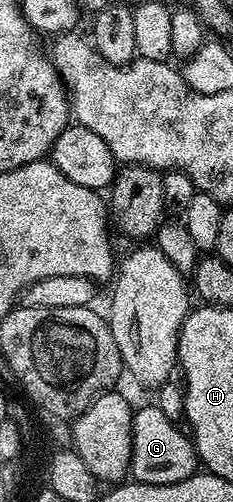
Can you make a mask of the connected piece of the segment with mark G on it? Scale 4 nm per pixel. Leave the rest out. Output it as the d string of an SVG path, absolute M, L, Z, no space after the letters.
M138 407L132 417L132 466L135 482L172 486L186 480L198 469L196 447L191 438L176 430L169 417L158 407Z

